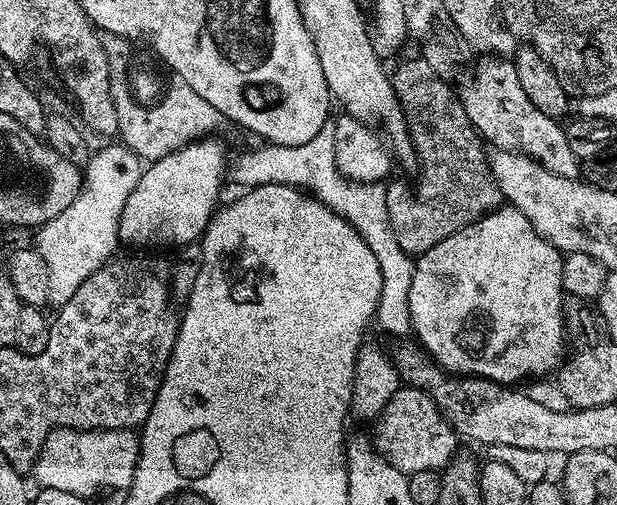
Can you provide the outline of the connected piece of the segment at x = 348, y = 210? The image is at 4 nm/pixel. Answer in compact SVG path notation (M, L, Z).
M326 126L318 130L318 134L310 138L310 142L302 142L298 146L264 142L261 143L261 148L256 148L253 152L244 152L241 156L233 155L226 169L227 179L231 183L233 180L234 183L241 184L241 189L244 190L260 188L263 184L285 184L301 189L352 225L352 229L364 239L366 246L374 250L374 258L378 258L378 270L382 270L382 290L376 307L375 323L380 323L392 335L400 336L396 338L407 337L410 332L408 299L414 267L413 257L404 252L402 246L398 246L398 238L394 238L394 230L390 226L386 210L385 185L348 180L339 172L335 164L334 132L332 126Z

